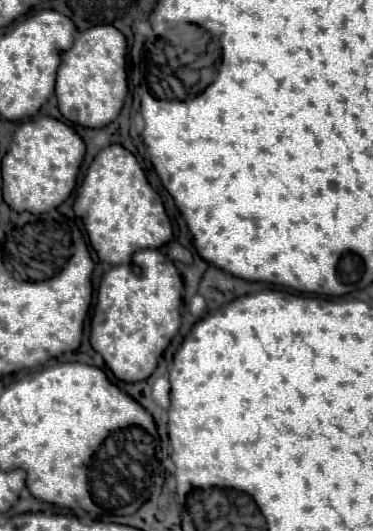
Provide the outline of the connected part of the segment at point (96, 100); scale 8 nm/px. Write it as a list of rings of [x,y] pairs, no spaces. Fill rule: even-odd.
[[[111,25],[91,27],[75,39],[57,69],[55,81],[57,107],[67,121],[89,129],[99,129],[109,125],[119,115],[127,95],[125,47],[125,37]]]

